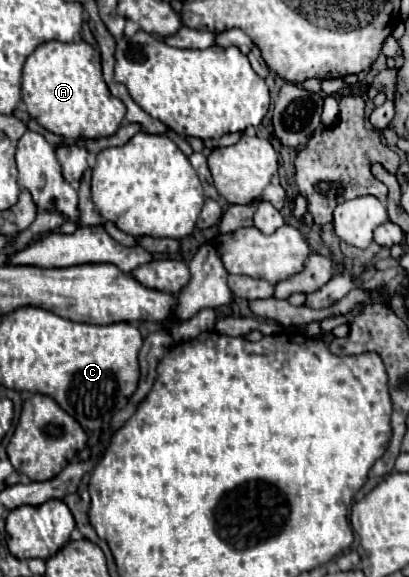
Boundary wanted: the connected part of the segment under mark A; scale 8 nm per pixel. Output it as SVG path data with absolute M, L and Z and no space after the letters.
M84 40L80 42L44 42L24 64L22 74L22 100L28 114L46 130L64 136L66 140L78 138L106 138L112 136L126 114L120 98L112 96L100 66L100 52Z

